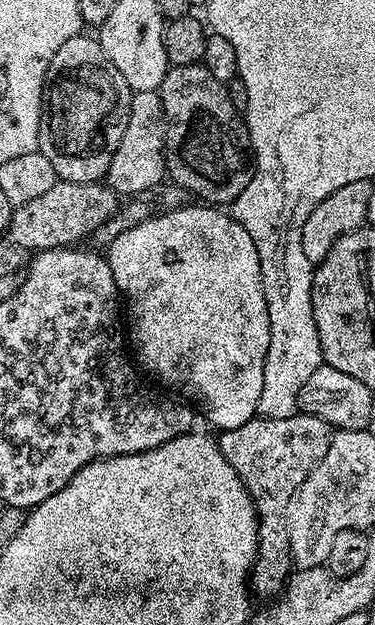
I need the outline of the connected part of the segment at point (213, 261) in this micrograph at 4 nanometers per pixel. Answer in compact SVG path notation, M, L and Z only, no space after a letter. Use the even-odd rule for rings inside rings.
M184 205L175 210L164 210L161 215L152 214L149 219L125 229L105 247L105 258L109 269L113 269L113 279L125 304L125 319L129 324L129 347L138 366L148 376L156 375L164 388L178 393L184 400L194 404L201 412L202 418L204 415L213 426L219 427L220 432L224 432L237 429L237 425L245 425L256 418L259 410L261 389L265 385L265 353L269 353L269 309L265 305L265 289L261 285L261 261L257 257L257 245L253 245L253 237L249 237L249 233L245 233L242 225L226 210L215 205L191 206Z

